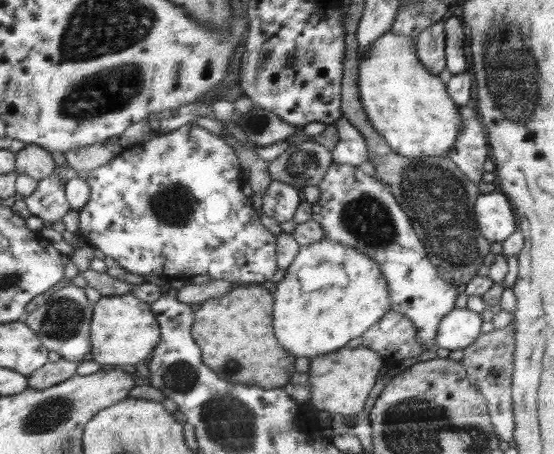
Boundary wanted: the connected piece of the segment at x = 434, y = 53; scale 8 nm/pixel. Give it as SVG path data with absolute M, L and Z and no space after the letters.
M437 21L427 27L425 31L418 34L415 40L419 60L431 73L439 75L446 67L444 21Z

